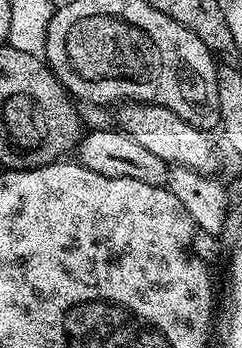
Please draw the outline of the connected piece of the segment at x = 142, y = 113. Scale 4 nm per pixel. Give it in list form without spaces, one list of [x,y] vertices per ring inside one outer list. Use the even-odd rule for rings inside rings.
[[[123,102],[117,108],[117,124],[122,131],[137,138],[137,143],[157,154],[157,158],[167,161],[168,165],[188,168],[200,172],[202,176],[216,175],[215,171],[219,168],[219,152],[211,141],[212,133],[185,122],[185,118],[177,118],[173,110],[165,110],[165,106],[156,104]]]

